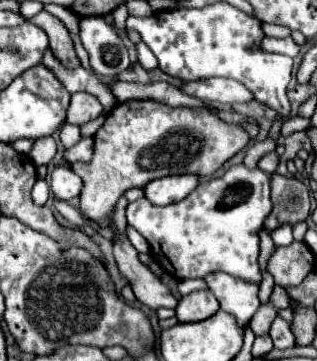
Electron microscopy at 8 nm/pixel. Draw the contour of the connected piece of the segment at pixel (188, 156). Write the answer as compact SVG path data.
M130 101L130 103L120 103L116 105L110 113L108 113L108 119L104 123L104 127L94 135L94 161L90 165L86 165L84 169L84 175L80 175L84 179L84 187L82 187L82 193L80 193L80 211L90 217L92 221L96 221L98 225L108 225L108 215L110 215L110 209L114 209L116 201L124 195L124 191L132 189L132 187L144 187L148 185L150 181L154 179L162 179L162 177L168 177L168 175L184 175L184 173L194 173L194 175L200 175L200 177L210 177L214 175L230 157L234 157L240 149L244 149L250 141L250 135L240 127L240 125L230 125L230 123L224 123L222 119L216 117L216 113L212 113L210 109L206 107L168 107L164 103L158 103L158 101Z

